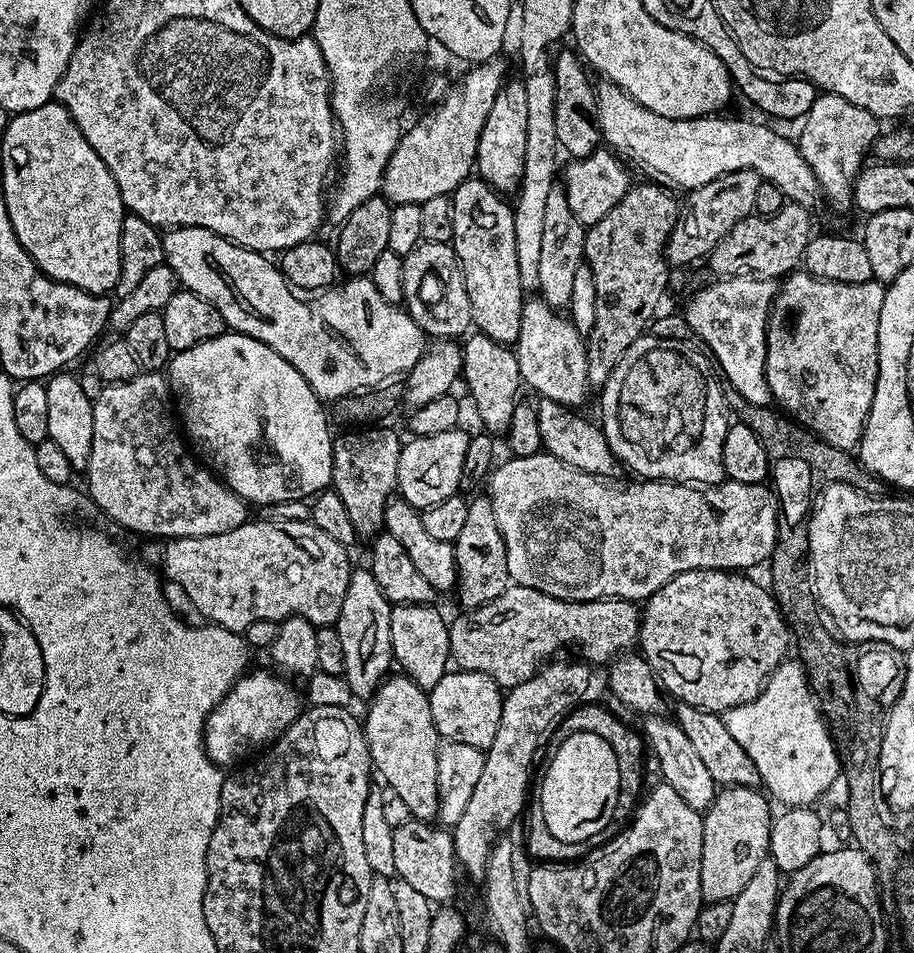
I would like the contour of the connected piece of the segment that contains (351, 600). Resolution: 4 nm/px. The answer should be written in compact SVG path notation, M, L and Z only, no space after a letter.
M357 567L348 580L346 598L342 598L342 610L334 625L345 655L343 677L353 697L371 697L389 675L388 667L393 667L390 638L392 609L393 605L382 594L371 570Z

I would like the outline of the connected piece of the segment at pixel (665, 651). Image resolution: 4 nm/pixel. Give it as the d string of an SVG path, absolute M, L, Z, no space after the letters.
M699 568L698 570L686 570L682 574L673 576L670 582L666 582L653 596L648 597L642 608L640 618L640 635L638 637L638 648L645 660L656 674L656 679L669 693L673 692L675 698L681 704L689 704L695 708L705 708L708 712L722 714L728 708L744 704L758 695L768 681L771 672L789 655L788 647L793 647L794 636L790 631L790 625L786 617L780 612L776 605L776 597L772 595L767 587L755 584L751 575L741 574L739 571L717 570L714 568Z

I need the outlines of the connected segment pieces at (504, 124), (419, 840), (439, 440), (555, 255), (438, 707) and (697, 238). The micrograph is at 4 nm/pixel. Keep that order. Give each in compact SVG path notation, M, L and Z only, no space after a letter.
M509 79L498 90L498 96L494 98L494 106L490 106L490 114L486 114L486 122L482 126L482 134L478 138L478 150L476 151L475 171L479 179L482 179L501 194L508 194L519 185L522 174L523 159L526 145L526 87L519 79Z
M410 818L406 822L395 825L392 829L394 834L394 866L396 867L396 876L399 879L410 882L414 886L414 890L419 890L422 894L426 894L428 900L448 902L451 901L448 899L456 892L456 868L458 872L456 847L452 841L451 831L445 830L443 827L440 827L441 829L435 828L436 826L435 823L415 818Z
M457 426L442 434L412 436L403 445L398 458L396 487L399 495L417 510L423 510L457 495L461 491L462 461L466 458L469 433Z
M553 186L550 190L550 196L546 198L546 214L542 219L542 250L540 251L536 288L539 299L547 302L552 308L564 310L570 302L570 293L574 286L578 266L585 263L584 234L586 228L578 222L578 218L572 216L570 204L566 202L566 194L560 186Z
M449 670L444 673L442 682L428 692L428 701L436 733L445 741L454 740L481 750L488 749L494 742L504 701L500 685L486 674Z
M731 172L722 178L714 178L714 182L706 186L691 189L687 193L688 201L685 204L683 201L680 218L664 248L669 265L676 269L683 264L692 264L695 260L703 261L719 240L729 239L743 225L744 219L755 213L754 197L758 195L761 183L757 172Z

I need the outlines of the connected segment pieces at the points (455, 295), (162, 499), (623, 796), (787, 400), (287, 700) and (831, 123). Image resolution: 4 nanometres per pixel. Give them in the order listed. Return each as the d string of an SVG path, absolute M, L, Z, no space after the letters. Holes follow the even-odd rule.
M421 242L410 255L403 257L402 286L404 287L403 307L412 321L432 338L460 338L473 327L470 298L466 294L466 282L456 260L451 244L429 244Z
M141 370L134 378L130 378L126 382L105 384L100 395L98 395L96 400L92 401L92 413L94 414L94 438L92 439L92 449L90 450L90 458L88 459L88 467L86 469L89 492L87 492L87 495L90 497L90 500L90 495L92 495L93 502L96 503L114 523L121 524L122 527L129 528L132 532L149 532L152 536L164 536L163 538L222 534L223 532L229 532L238 526L249 523L249 501L244 500L238 494L234 494L234 490L230 490L227 484L213 473L211 467L205 466L199 459L196 461L192 456L184 456L185 441L182 439L182 432L178 427L177 417L174 415L174 397L168 386L168 377L163 371Z
M581 702L576 705L572 711L567 712L565 716L560 717L556 722L552 733L548 735L547 742L544 743L542 749L545 757L552 757L558 754L558 746L562 746L562 742L566 742L566 738L570 738L579 732L598 732L602 738L606 738L606 742L610 742L610 746L614 750L614 758L618 758L618 778L620 779L620 789L618 790L618 802L614 806L614 814L610 818L610 822L606 822L606 826L598 834L590 834L590 838L586 838L580 844L567 844L558 838L554 838L554 834L550 834L550 830L546 830L546 822L542 818L542 802L538 798L532 798L527 801L528 816L528 840L526 839L526 847L528 855L536 862L571 862L573 860L581 860L583 856L593 852L599 845L612 840L619 832L623 832L628 827L637 807L638 801L641 799L644 788L644 752L646 756L646 740L639 731L636 732L624 720L619 720L614 713L608 708L603 708L600 704L588 704L589 702Z
M797 270L779 285L776 299L772 301L764 367L772 400L797 424L835 448L852 450L859 445L864 423L872 409L880 369L878 322L885 291L885 285L879 280L870 279L857 284L830 282Z
M264 668L258 669L257 672L252 671L245 671L228 693L216 703L216 707L208 716L208 721L204 723L204 749L208 751L210 759L221 766L232 763L235 765L251 757L253 755L251 752L255 748L267 749L300 717L302 711L301 693L300 696L296 693L291 679L275 671L267 672ZM235 760L240 761L235 762Z
M833 92L817 95L814 106L804 117L800 128L798 147L802 158L814 170L814 178L820 183L823 199L829 200L836 208L853 207L852 187L856 175L865 167L864 155L873 151L876 139L882 131L881 121L870 110L846 102L846 98L835 96Z

